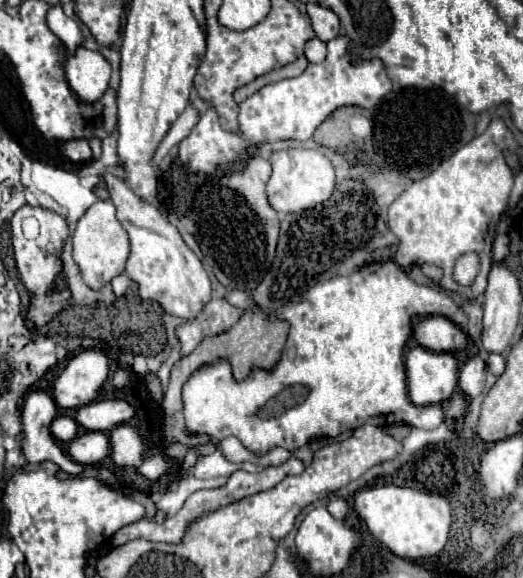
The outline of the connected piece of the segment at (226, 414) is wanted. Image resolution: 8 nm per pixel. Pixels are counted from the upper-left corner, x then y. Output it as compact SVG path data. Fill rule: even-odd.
M394 260L370 264L358 274L322 280L314 284L300 302L284 304L272 310L272 318L286 320L290 324L290 332L278 366L270 372L256 370L250 374L258 382L236 382L232 378L232 366L224 360L198 368L192 374L182 390L186 426L190 432L208 434L216 440L236 436L252 452L270 452L276 446L294 450L306 444L310 438L338 436L364 424L374 424L380 428L390 424L436 428L436 420L430 420L430 406L414 406L408 398L404 346L410 336L410 316L416 314L440 314L460 328L464 328L468 322L468 316L448 294L434 286L414 282ZM292 386L302 386L304 396L294 396L294 392L288 392Z

